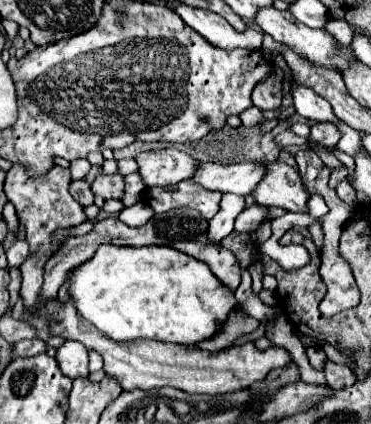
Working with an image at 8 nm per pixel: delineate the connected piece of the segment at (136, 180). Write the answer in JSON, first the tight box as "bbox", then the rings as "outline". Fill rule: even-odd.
{"bbox":[121,173,147,207],"outline":[[[129,173],[129,175],[125,175],[125,195],[123,195],[121,201],[125,203],[125,207],[131,207],[131,205],[135,205],[137,201],[143,199],[145,191],[147,191],[147,187],[145,187],[141,175]]]}

